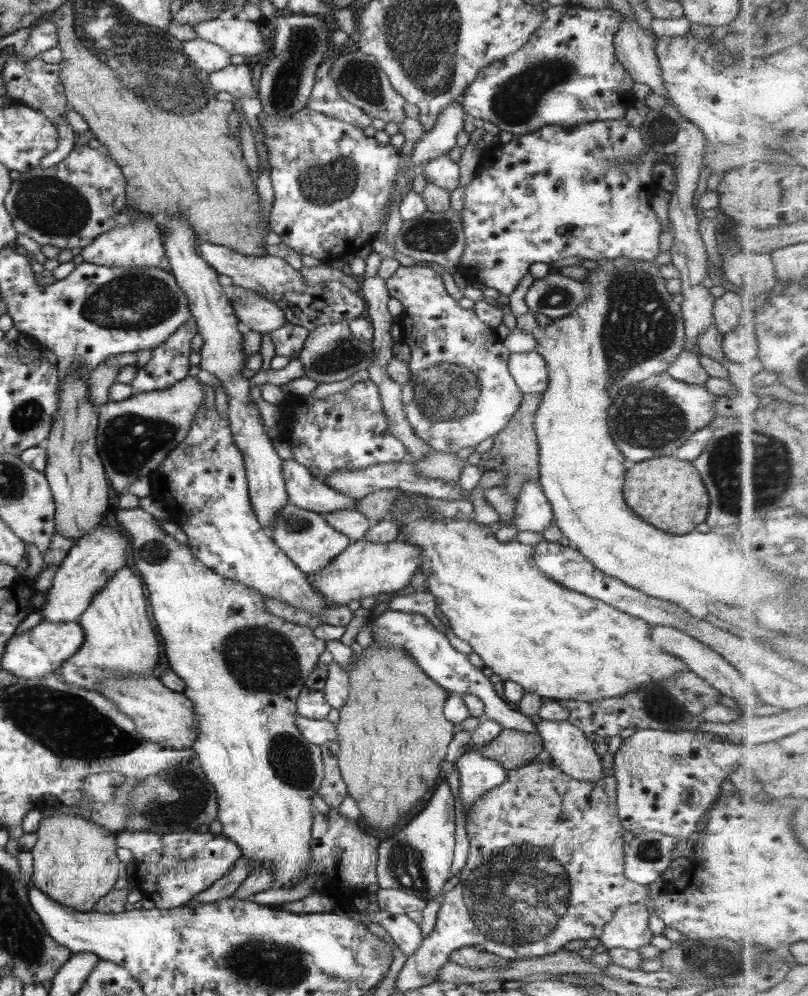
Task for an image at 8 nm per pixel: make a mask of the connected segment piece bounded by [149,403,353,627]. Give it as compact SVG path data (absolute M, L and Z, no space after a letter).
M205 403L200 404L200 410L194 414L188 434L156 466L156 473L152 475L151 484L152 490L149 496L156 502L160 502L164 510L174 516L174 523L187 534L187 544L193 556L204 566L216 572L216 575L239 581L240 584L256 590L263 598L290 604L300 613L317 617L323 624L346 627L352 621L353 612L348 605L325 603L325 598L313 588L309 576L300 571L300 568L297 568L296 564L293 564L292 560L280 551L269 531L262 528L250 504L244 456L234 444L229 419L220 416L220 412L216 410L216 404L212 408L207 408Z

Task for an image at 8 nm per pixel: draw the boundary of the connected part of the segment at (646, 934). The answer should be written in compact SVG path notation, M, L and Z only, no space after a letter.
M632 903L616 909L612 920L604 925L598 937L602 946L610 948L627 948L636 950L640 946L650 944L652 931L648 928L650 905Z

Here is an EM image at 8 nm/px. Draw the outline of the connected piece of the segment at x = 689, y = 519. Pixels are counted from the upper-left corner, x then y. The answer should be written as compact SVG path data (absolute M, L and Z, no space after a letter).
M661 456L643 460L626 470L623 496L634 512L664 532L684 534L692 532L708 515L708 492L700 480L700 474L690 461L675 456Z

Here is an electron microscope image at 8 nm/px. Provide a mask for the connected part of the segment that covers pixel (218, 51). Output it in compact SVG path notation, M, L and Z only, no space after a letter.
M197 36L182 43L182 52L200 71L214 73L232 64L231 54L220 46Z

